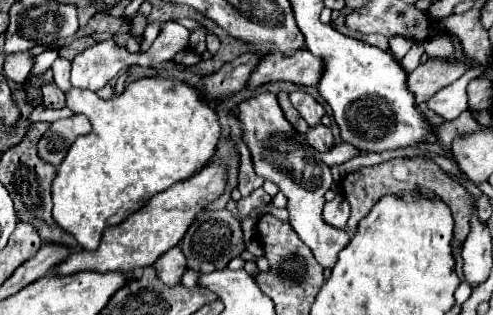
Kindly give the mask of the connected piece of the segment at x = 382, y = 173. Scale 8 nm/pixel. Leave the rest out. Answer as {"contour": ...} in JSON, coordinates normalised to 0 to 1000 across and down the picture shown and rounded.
{"contour":[[[840,498],[840,505],[795,505],[759,530],[730,530],[722,543],[714,543],[710,556],[702,556],[690,581],[698,625],[706,632],[714,670],[710,670],[710,695],[706,695],[706,727],[722,733],[726,702],[751,676],[751,663],[767,644],[767,632],[775,619],[787,613],[819,613],[819,606],[840,606],[852,600],[860,619],[884,619],[892,625],[901,644],[909,644],[909,657],[917,663],[917,689],[921,689],[921,810],[933,790],[933,771],[945,759],[949,733],[953,733],[953,683],[957,683],[957,625],[945,613],[945,600],[925,575],[913,568],[880,511],[856,498]]]}

